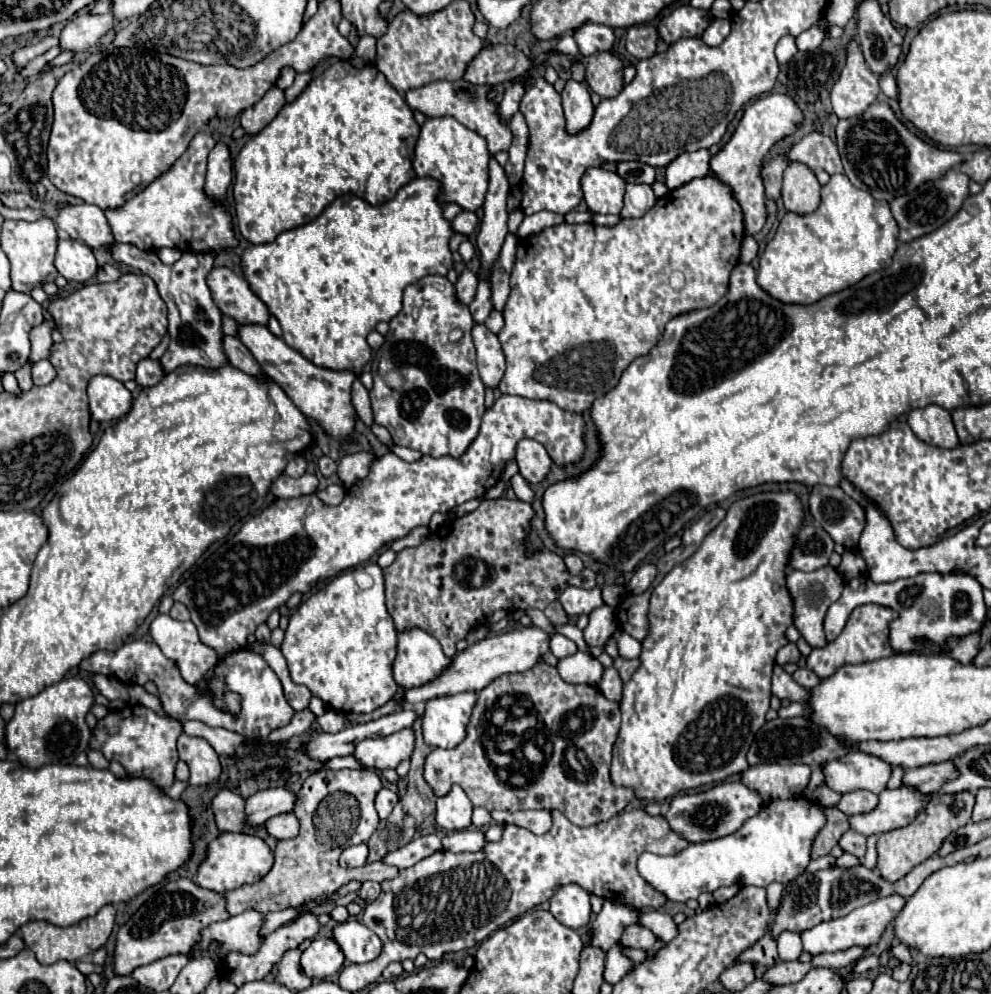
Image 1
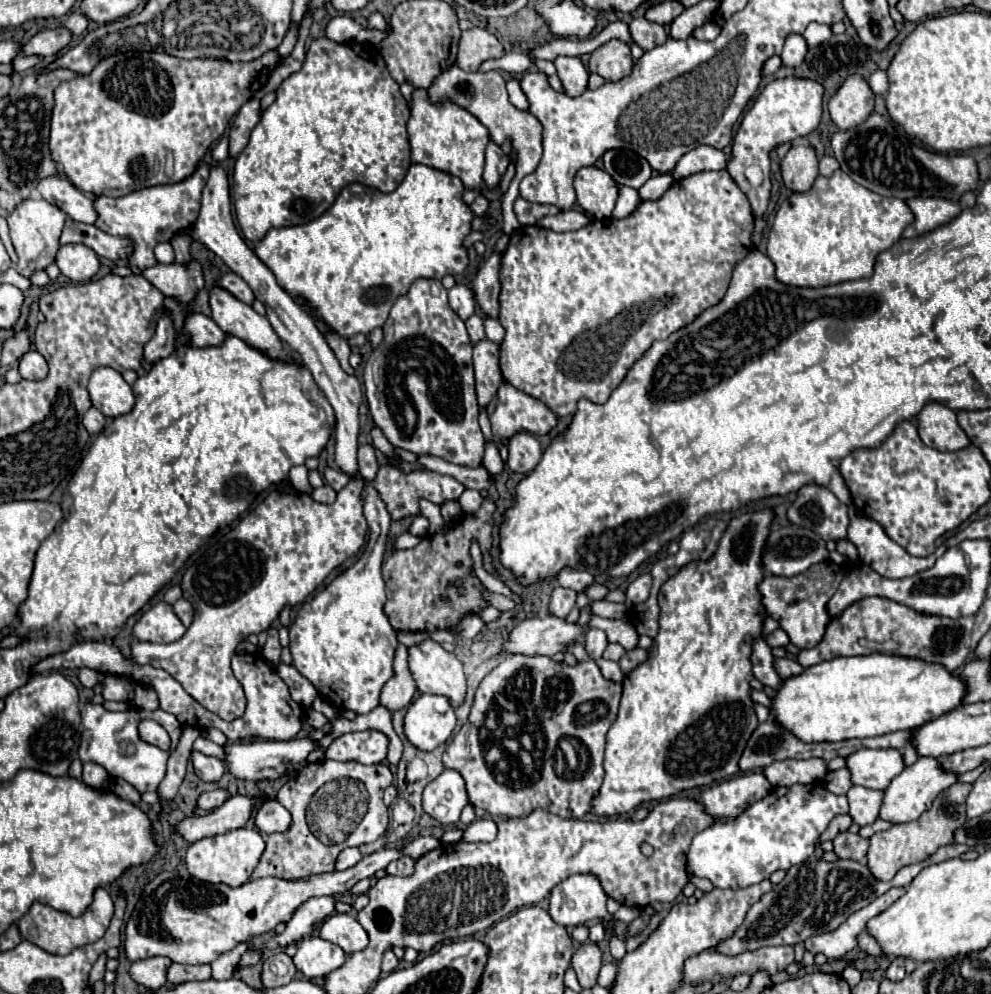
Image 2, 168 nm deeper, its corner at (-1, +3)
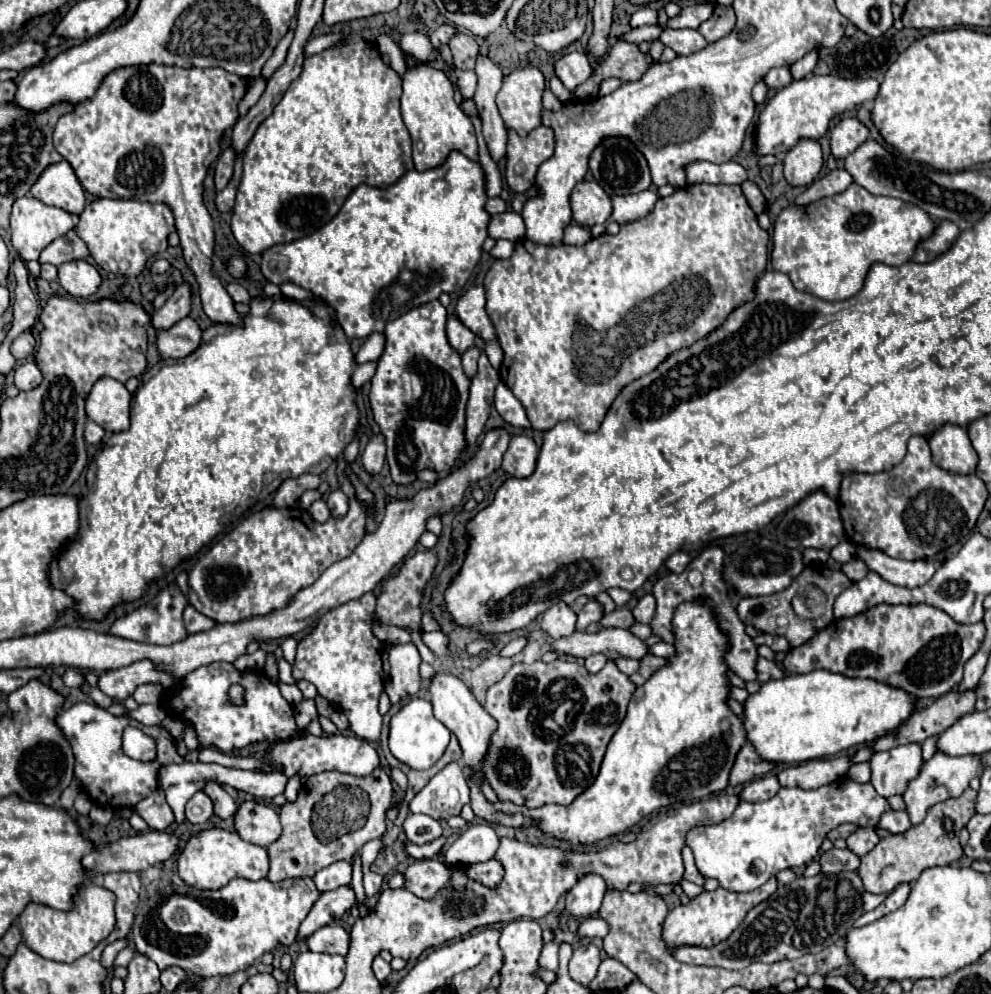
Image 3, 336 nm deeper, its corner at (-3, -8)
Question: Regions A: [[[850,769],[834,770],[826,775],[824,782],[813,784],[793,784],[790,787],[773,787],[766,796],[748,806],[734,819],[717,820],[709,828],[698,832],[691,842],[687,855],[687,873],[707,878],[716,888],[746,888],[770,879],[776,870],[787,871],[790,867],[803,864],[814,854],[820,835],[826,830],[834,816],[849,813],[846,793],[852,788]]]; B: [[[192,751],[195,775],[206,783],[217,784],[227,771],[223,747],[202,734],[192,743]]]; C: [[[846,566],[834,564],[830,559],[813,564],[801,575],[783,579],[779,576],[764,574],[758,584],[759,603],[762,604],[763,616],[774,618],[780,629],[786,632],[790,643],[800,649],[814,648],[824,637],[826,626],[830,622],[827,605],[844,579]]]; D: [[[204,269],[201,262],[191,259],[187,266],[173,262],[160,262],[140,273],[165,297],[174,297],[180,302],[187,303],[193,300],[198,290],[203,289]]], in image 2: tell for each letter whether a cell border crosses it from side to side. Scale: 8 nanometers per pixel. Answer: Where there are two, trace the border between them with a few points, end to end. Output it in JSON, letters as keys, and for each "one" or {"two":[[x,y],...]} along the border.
{"A":{"two":[[824,782],[824,786],[829,791],[845,795]]},"B":{"two":[[193,751],[218,757],[223,761]]},"C":"one","D":"one"}

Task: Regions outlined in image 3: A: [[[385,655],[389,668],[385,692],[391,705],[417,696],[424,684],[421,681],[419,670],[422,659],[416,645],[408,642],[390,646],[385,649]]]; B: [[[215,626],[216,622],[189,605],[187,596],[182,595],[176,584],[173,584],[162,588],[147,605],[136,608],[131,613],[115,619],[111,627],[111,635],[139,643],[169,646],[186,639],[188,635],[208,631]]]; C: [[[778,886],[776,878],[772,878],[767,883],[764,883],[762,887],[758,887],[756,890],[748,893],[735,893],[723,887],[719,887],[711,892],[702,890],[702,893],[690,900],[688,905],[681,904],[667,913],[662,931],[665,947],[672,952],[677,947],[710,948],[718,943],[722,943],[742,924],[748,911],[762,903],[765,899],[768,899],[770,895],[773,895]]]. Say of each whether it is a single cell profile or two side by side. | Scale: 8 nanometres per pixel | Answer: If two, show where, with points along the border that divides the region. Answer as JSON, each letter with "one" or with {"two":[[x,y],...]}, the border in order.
{"A":"one","B":{"two":[[188,603],[182,611],[183,626],[188,634]]},"C":"one"}

